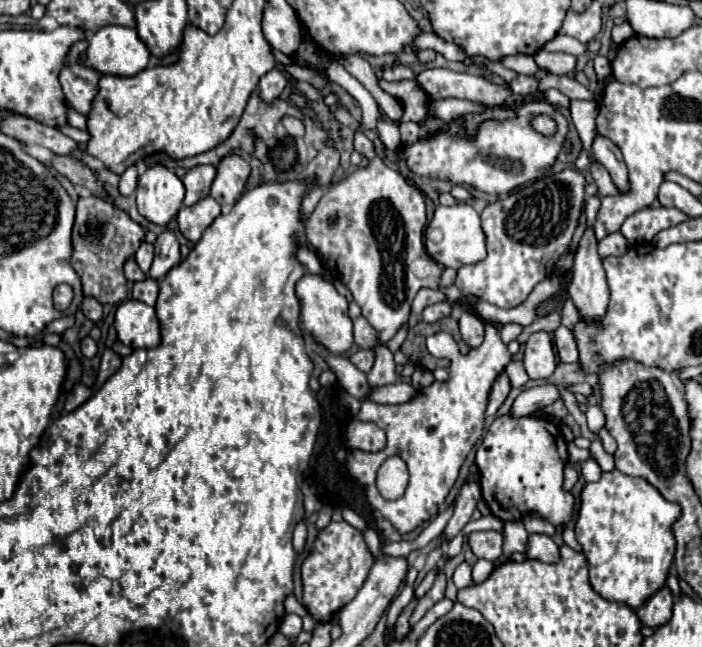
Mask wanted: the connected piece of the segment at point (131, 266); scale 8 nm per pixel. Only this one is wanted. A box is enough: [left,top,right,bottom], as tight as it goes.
[124,256,146,282]

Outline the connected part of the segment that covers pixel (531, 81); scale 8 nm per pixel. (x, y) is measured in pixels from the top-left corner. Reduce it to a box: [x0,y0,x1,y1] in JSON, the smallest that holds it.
[510,74,538,95]

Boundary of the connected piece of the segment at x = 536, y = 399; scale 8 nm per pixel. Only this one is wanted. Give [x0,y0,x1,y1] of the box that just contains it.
[508,384,558,418]

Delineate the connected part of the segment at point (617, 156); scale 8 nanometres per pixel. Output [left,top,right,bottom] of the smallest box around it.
[592,136,630,194]

